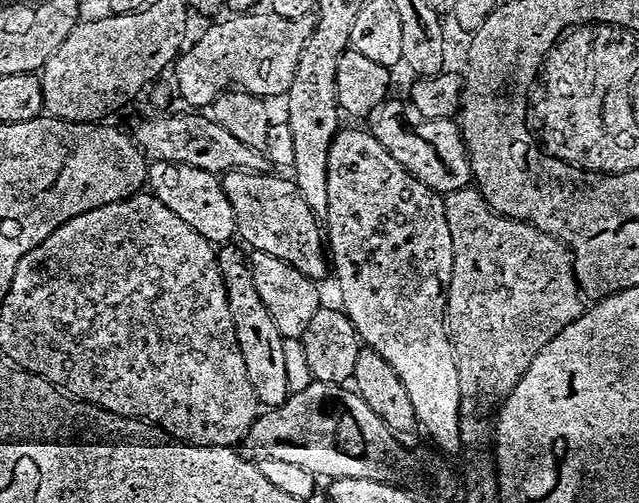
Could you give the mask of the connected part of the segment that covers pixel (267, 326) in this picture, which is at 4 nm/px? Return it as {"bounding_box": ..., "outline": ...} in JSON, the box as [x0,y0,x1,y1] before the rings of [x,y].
{"bounding_box":[217,243,291,406],"outline":[[[227,243],[218,250],[217,260],[237,343],[241,347],[241,359],[245,359],[245,371],[249,375],[249,381],[262,406],[279,406],[291,393],[291,382],[285,375],[285,338],[281,331],[277,331],[277,323],[273,321],[269,307],[262,302],[261,295],[258,294],[248,254],[243,254],[235,243]]]}

